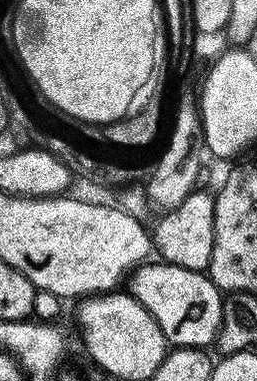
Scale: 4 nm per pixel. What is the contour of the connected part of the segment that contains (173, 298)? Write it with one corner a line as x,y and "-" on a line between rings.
154,260
134,271
128,293
155,318
171,347
206,350
217,343
224,316
224,294
209,273
192,272

